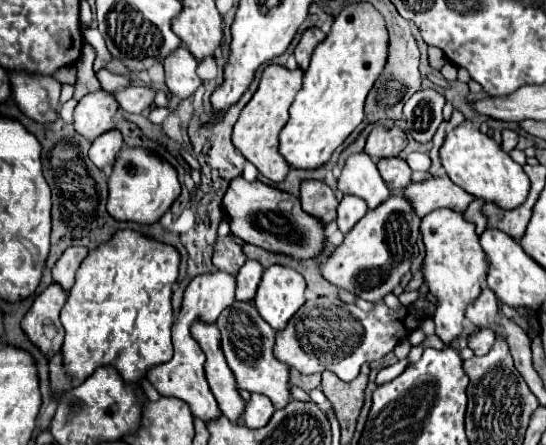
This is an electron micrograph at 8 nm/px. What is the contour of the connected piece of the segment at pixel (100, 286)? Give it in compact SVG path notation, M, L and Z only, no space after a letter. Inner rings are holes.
M121 229L113 235L113 239L89 251L77 269L75 285L61 309L61 323L65 327L63 363L67 373L73 375L73 385L79 385L101 365L113 365L127 383L139 383L149 367L171 359L171 285L179 277L179 265L181 255L173 245L161 243L133 229Z

